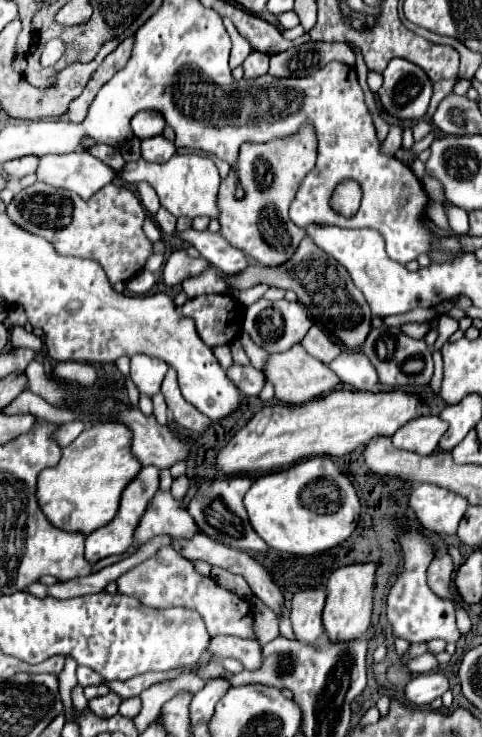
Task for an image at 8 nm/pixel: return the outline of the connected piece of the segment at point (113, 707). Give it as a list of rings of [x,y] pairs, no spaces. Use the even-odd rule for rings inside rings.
[[[109,693],[109,695],[103,695],[103,697],[93,697],[89,701],[89,707],[95,715],[101,715],[101,717],[111,717],[117,713],[119,709],[119,703],[121,699],[115,695],[115,693]]]

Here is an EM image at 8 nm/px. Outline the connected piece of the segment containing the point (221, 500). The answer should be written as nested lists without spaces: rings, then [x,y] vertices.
[[[233,475],[227,479],[215,479],[215,481],[205,481],[199,485],[195,497],[187,503],[187,513],[191,513],[191,517],[195,519],[195,523],[201,527],[201,531],[215,539],[221,541],[233,549],[241,549],[241,551],[267,551],[267,543],[263,543],[263,539],[259,539],[259,535],[255,535],[245,505],[243,505],[243,495],[247,493],[247,489],[253,485],[253,479],[247,475]]]

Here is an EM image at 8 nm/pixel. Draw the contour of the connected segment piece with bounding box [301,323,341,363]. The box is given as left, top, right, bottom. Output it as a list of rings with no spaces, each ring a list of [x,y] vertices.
[[[313,323],[313,327],[311,327],[311,329],[307,331],[307,335],[303,337],[301,345],[305,347],[307,353],[311,353],[315,359],[319,359],[319,361],[323,361],[323,363],[331,363],[331,361],[341,353],[339,345],[335,345],[335,343],[327,337],[325,329],[323,329],[319,323]]]

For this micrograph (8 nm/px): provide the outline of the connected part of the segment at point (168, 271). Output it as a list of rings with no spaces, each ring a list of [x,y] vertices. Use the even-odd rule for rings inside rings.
[[[179,249],[179,251],[173,251],[173,253],[169,255],[169,259],[165,261],[163,281],[165,281],[165,285],[173,287],[173,285],[183,283],[183,281],[189,279],[189,277],[201,275],[201,273],[203,273],[205,269],[209,269],[209,267],[211,267],[211,263],[209,263],[207,259],[203,259],[203,257],[193,259],[193,257],[189,257],[183,249]]]

